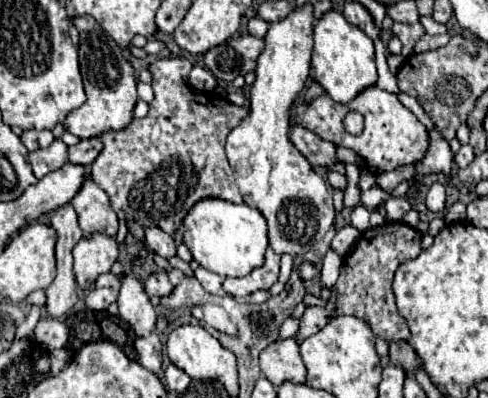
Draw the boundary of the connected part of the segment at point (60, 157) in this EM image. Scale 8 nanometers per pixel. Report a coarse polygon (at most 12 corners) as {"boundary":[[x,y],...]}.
{"boundary":[[55,139],[29,153],[37,179],[67,163],[67,145]]}

